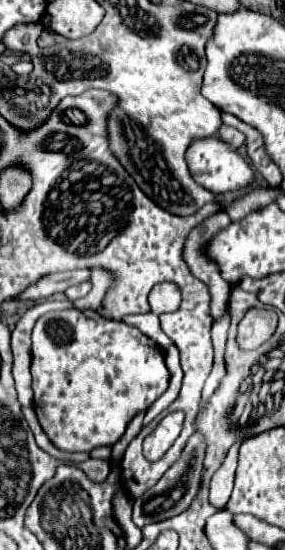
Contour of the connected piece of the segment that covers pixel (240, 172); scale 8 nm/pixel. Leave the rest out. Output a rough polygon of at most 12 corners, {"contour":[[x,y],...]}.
{"contour":[[219,137],[193,141],[187,165],[213,193],[255,181],[251,163]]}

